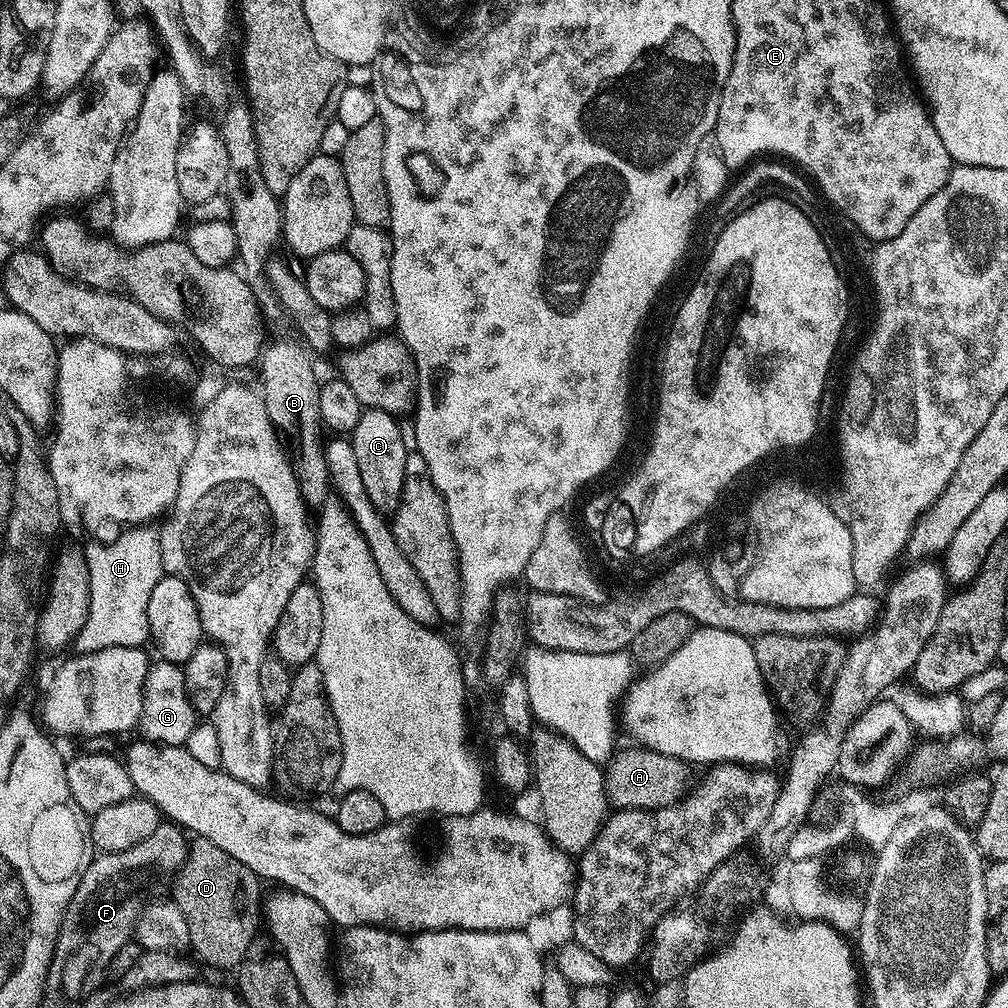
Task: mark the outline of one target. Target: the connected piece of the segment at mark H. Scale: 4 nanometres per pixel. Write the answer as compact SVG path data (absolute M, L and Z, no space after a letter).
M132 526L121 531L117 540L109 544L92 544L84 548L84 557L90 570L90 606L88 617L74 641L77 653L97 652L106 650L110 646L130 646L138 648L149 639L148 634L148 607L150 606L150 593L154 586L158 586L160 577L165 575L160 549L160 534L152 526Z

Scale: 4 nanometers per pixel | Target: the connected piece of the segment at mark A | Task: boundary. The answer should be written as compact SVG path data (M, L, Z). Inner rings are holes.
M643 746L631 747L624 748L621 752L620 749L613 751L602 768L604 794L613 809L633 808L653 812L676 804L681 796L689 791L688 771L690 768L685 761L666 754L658 754Z

